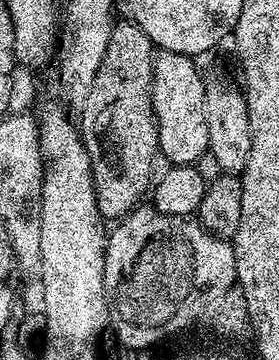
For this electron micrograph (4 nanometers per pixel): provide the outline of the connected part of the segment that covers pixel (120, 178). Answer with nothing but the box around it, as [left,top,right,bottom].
[78,21,160,221]

